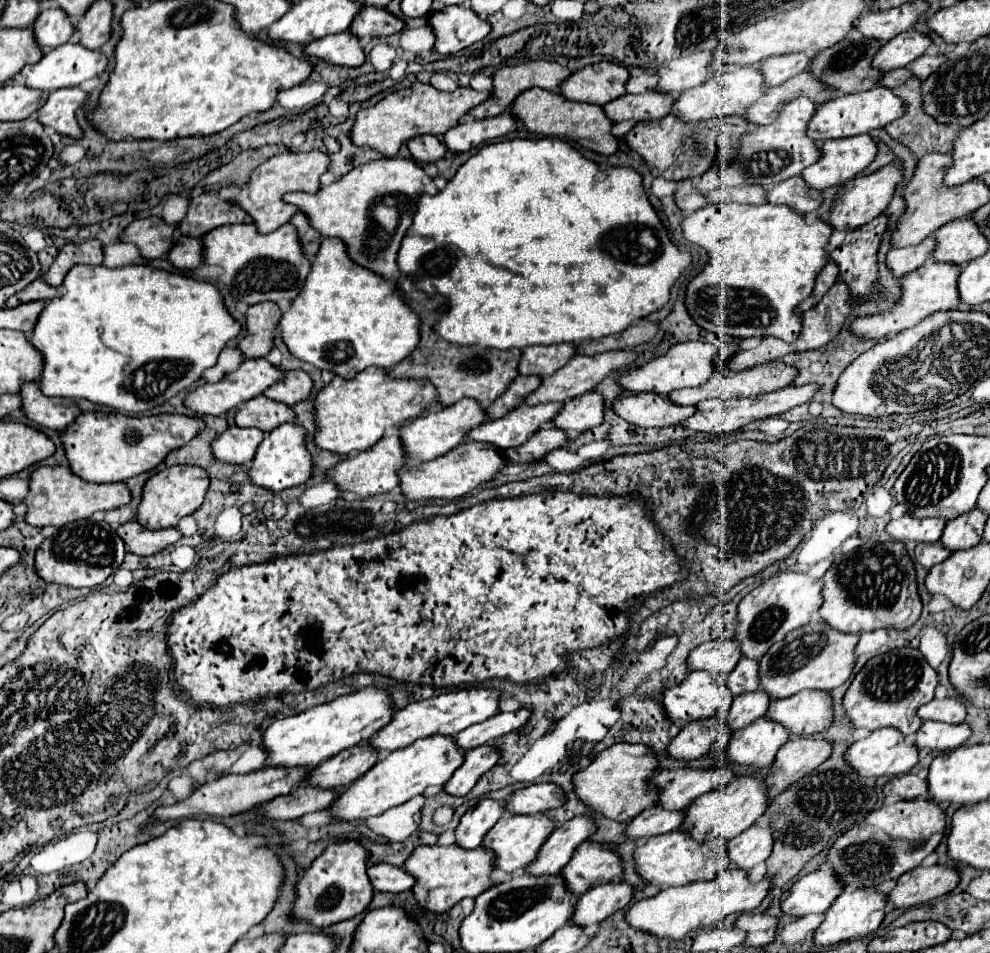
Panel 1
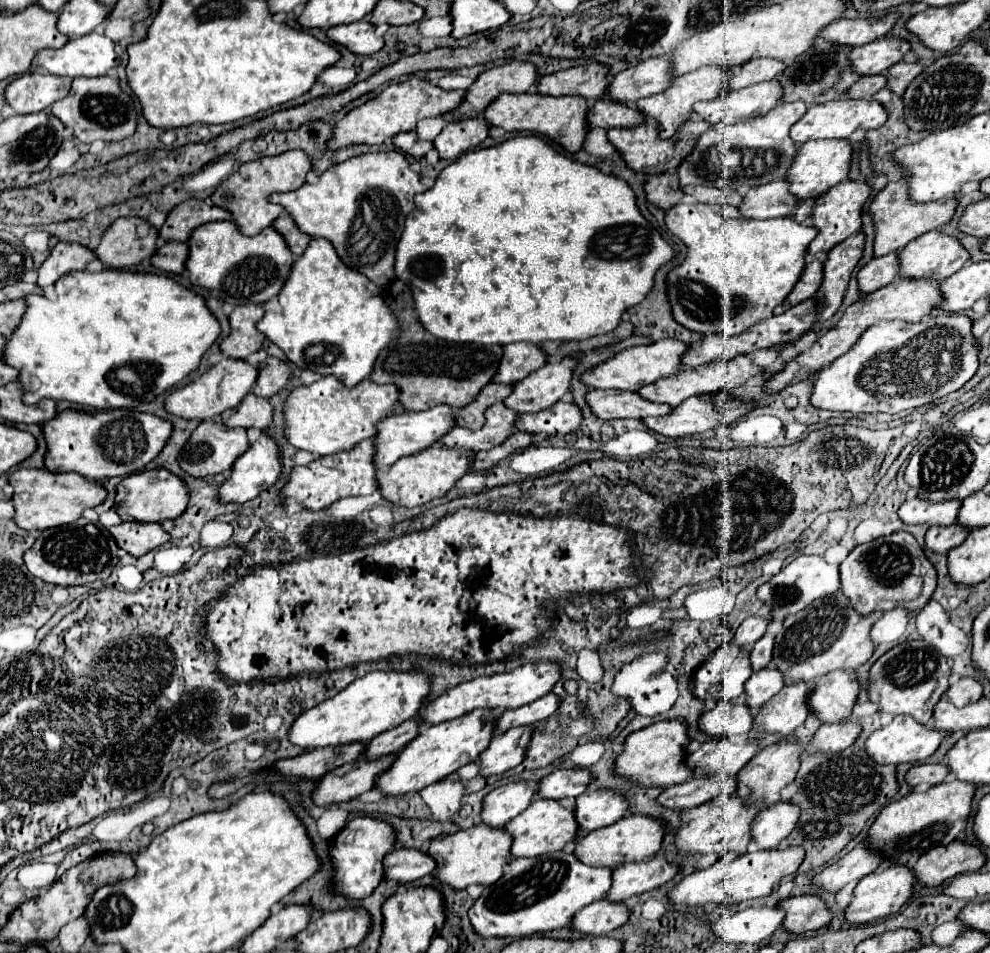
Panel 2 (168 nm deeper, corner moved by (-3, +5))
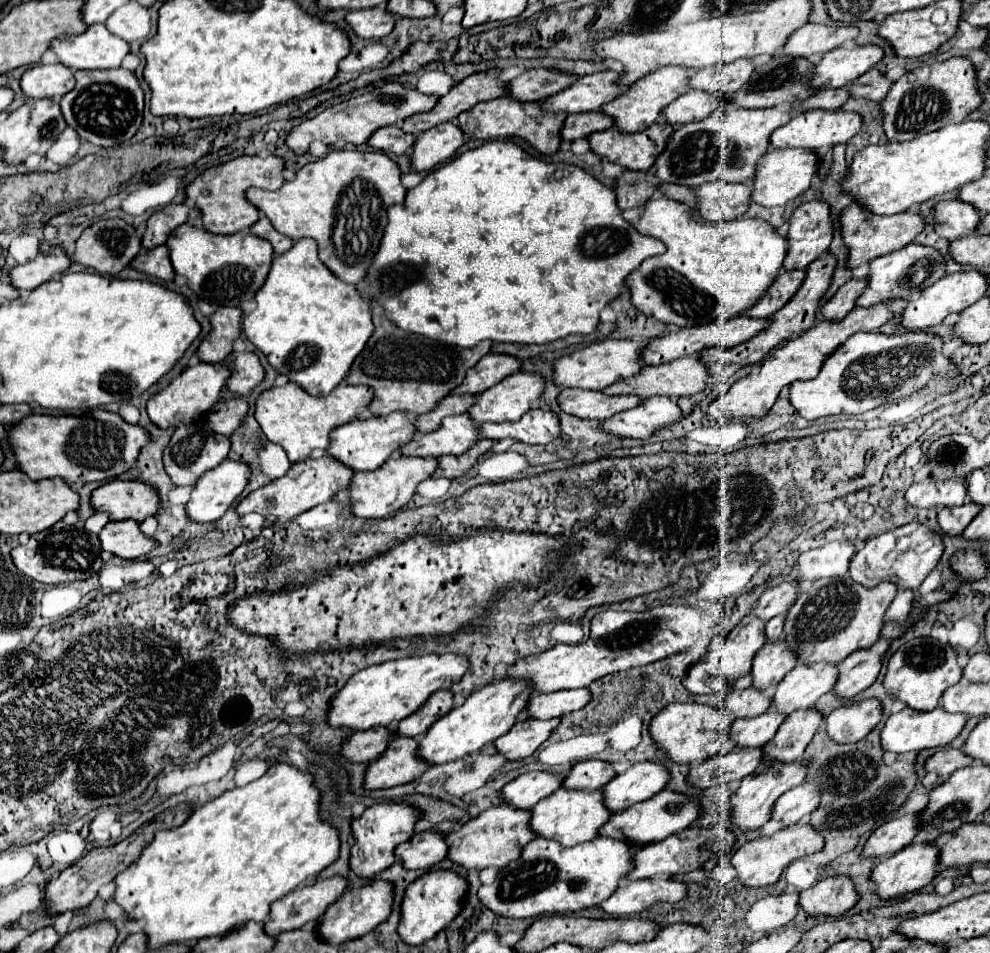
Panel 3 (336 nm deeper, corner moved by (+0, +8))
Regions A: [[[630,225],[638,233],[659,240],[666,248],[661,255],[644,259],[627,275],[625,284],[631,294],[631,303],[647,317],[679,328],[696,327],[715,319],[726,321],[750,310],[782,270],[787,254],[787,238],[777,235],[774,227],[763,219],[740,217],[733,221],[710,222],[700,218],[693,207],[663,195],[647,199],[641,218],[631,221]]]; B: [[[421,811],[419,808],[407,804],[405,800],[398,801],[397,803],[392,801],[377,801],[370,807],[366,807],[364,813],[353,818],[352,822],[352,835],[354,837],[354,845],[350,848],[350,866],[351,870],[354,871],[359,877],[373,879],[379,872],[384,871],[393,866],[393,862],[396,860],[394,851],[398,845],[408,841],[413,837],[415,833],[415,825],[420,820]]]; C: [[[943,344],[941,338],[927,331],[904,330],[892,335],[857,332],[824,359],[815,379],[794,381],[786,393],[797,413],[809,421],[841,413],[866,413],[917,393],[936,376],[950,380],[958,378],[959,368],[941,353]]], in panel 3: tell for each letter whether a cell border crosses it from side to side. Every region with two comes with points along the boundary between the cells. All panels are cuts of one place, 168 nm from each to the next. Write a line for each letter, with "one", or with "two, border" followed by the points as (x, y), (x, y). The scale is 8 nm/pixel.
A: one
B: one
C: one

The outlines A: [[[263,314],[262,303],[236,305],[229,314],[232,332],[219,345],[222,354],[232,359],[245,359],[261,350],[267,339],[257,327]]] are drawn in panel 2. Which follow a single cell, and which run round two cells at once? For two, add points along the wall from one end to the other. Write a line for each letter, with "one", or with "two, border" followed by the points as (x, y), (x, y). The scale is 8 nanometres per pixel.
A: one

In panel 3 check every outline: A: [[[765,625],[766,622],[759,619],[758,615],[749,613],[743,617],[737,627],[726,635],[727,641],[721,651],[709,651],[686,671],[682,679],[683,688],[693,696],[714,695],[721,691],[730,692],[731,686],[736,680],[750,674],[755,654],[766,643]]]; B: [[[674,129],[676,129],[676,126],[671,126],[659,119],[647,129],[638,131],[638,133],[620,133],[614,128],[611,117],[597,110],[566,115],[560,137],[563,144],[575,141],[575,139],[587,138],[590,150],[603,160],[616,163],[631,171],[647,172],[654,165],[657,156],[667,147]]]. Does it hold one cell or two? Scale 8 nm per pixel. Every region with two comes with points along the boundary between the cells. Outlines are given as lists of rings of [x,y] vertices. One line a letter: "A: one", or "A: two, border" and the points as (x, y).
A: one
B: two, border (613, 128), (598, 130), (585, 137)

